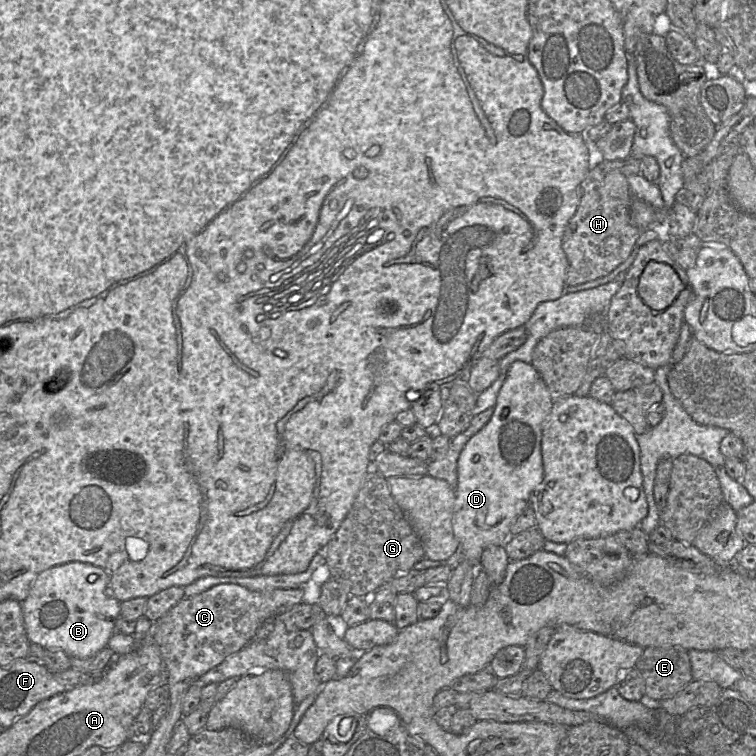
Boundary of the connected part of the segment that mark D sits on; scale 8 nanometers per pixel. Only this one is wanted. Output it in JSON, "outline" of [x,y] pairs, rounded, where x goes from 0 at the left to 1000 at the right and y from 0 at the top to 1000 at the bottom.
{"outline":[[[692,478],[679,479],[659,520],[649,554],[620,581],[604,610],[599,701],[608,718],[610,739],[634,747],[644,722],[667,722],[677,709],[675,698],[679,689],[697,671],[702,653],[720,634],[717,575],[730,537],[726,515],[706,484]]]}

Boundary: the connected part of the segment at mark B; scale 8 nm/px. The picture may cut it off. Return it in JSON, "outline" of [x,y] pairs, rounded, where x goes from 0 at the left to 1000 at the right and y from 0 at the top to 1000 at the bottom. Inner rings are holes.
{"outline":[[[91,743],[71,749],[52,758],[42,771],[38,786],[36,787],[34,792],[28,798],[30,820],[38,848],[41,851],[56,854],[58,858],[79,858],[93,869],[119,869],[134,861],[136,857],[142,856],[144,845],[153,836],[152,824],[156,816],[159,816],[160,804],[160,796],[157,796],[153,791],[144,786],[144,771],[146,767],[143,765],[143,761],[140,761],[136,753],[116,745]]]}

